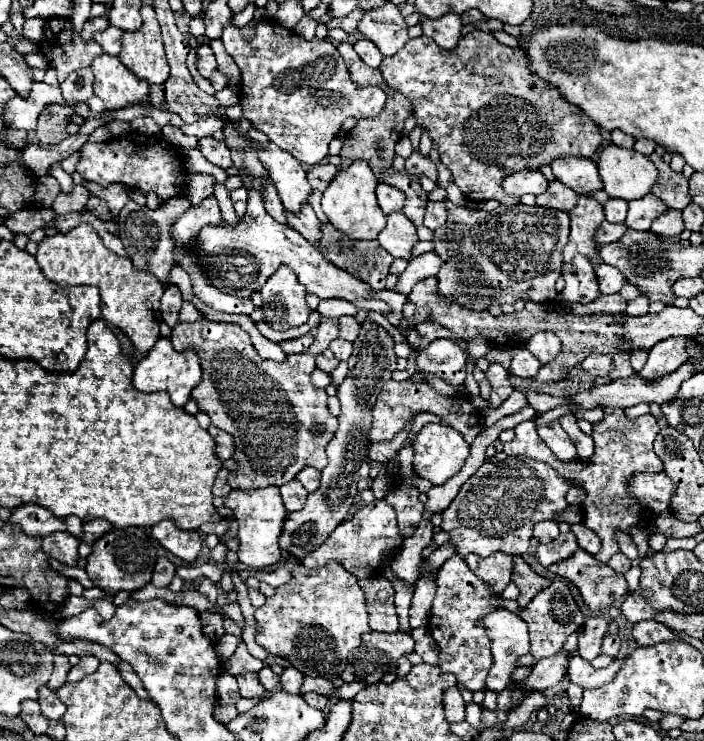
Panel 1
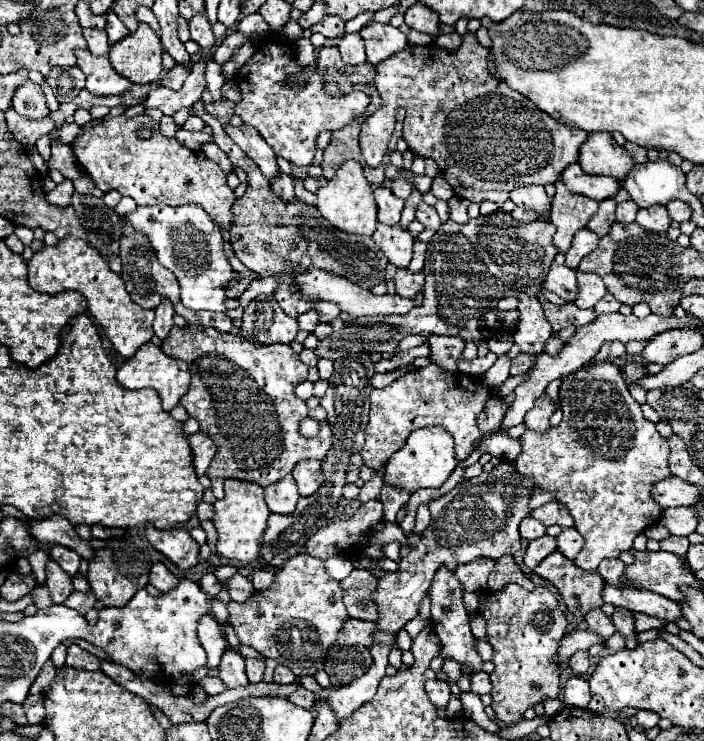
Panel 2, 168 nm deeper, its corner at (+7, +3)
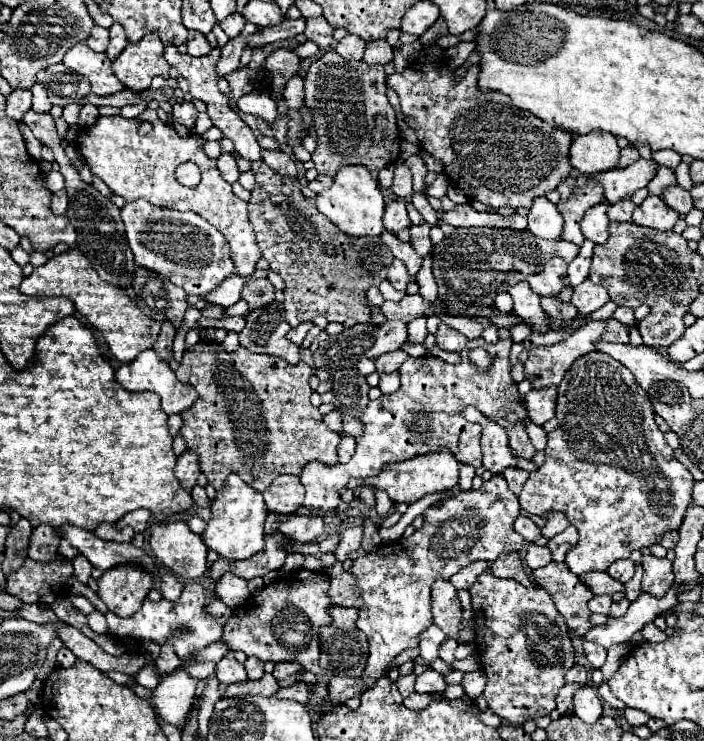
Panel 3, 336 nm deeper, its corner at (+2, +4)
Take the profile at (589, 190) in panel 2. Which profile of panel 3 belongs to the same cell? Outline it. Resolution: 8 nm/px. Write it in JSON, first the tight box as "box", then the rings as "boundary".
{"box":[592,159,658,203],"boundary":[[[638,159],[636,163],[632,163],[626,169],[612,169],[606,173],[596,173],[592,179],[602,183],[606,199],[610,203],[622,201],[622,199],[630,199],[634,191],[646,187],[646,183],[650,183],[650,179],[654,177],[654,171],[658,171],[658,163],[656,161],[648,161],[648,159]]]}

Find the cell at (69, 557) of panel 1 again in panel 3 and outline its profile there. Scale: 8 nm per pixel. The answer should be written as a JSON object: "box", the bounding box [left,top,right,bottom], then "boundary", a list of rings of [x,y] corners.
{"box":[72,555,92,583],"boundary":[[[76,555],[72,559],[72,563],[74,563],[74,577],[78,577],[80,583],[86,583],[90,579],[90,573],[92,573],[90,561],[84,555]]]}

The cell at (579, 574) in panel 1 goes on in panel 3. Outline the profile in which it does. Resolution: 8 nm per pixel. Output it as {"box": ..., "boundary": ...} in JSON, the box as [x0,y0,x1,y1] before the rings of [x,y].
{"box":[532,561,594,639],"boundary":[[[552,561],[542,569],[534,569],[532,579],[538,587],[546,589],[552,595],[558,613],[566,619],[568,627],[574,631],[576,637],[582,639],[586,635],[586,631],[590,631],[590,627],[594,627],[590,623],[592,613],[586,607],[586,603],[594,595],[584,583],[580,583],[578,575],[574,575],[566,567],[566,563]]]}

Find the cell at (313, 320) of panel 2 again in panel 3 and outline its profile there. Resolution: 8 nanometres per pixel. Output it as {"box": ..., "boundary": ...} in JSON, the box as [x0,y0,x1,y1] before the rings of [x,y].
{"box":[286,323,312,345],"boundary":[[[300,323],[298,327],[294,327],[286,337],[294,343],[294,345],[302,345],[304,343],[304,337],[308,335],[308,331],[310,331],[310,327],[312,327],[312,323]]]}

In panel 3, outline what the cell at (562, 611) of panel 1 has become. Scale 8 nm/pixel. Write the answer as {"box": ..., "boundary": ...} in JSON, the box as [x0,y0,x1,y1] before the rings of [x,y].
{"box":[468,571,574,725],"boundary":[[[484,571],[474,587],[468,589],[472,597],[472,611],[476,621],[476,647],[482,671],[486,673],[486,701],[500,719],[510,725],[522,725],[528,719],[548,715],[556,709],[556,693],[566,685],[564,675],[574,665],[574,647],[564,617],[556,611],[552,597],[540,587],[524,587],[512,579],[498,579],[490,571]]]}

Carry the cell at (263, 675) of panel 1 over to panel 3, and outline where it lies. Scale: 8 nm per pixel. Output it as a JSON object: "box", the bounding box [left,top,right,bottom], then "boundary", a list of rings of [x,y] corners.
{"box":[244,657,264,679],"boundary":[[[248,657],[246,663],[244,663],[244,667],[248,671],[248,679],[260,679],[264,675],[264,661],[260,661],[260,659]]]}

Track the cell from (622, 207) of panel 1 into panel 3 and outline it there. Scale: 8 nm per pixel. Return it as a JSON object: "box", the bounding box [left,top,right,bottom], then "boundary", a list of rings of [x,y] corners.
{"box":[582,205,608,245],"boundary":[[[594,205],[590,211],[586,211],[584,219],[582,219],[582,235],[590,241],[594,241],[596,245],[606,243],[608,239],[608,217],[606,217],[606,209],[608,205]]]}

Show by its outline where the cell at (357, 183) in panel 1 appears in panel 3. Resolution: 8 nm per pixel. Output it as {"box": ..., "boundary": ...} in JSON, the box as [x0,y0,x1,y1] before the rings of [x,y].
{"box":[316,165,384,237],"boundary":[[[348,165],[342,167],[330,189],[318,193],[316,207],[322,215],[326,215],[342,233],[350,237],[366,237],[380,235],[384,231],[382,215],[384,215],[384,195],[380,183],[372,179],[370,171],[364,165]]]}

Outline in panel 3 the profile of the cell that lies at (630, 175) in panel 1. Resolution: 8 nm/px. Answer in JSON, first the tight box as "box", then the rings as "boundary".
{"box":[570,131,620,175],"boundary":[[[594,131],[572,137],[570,163],[580,173],[594,175],[610,171],[618,163],[618,157],[620,157],[620,147],[612,133]]]}

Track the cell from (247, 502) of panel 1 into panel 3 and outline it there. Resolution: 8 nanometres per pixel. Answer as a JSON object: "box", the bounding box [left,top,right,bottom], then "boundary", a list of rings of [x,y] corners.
{"box":[202,475,268,559],"boundary":[[[230,475],[224,481],[224,489],[216,493],[216,499],[210,505],[212,517],[202,533],[202,541],[208,549],[216,551],[226,559],[250,559],[254,553],[262,551],[264,547],[264,519],[268,515],[268,507],[262,495],[246,485],[238,475]]]}

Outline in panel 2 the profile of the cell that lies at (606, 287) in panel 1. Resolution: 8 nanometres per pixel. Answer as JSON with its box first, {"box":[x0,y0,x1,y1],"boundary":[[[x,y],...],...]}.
{"box":[575,272,607,308],"boundary":[[[577,272],[577,280],[579,280],[579,294],[575,304],[579,308],[593,308],[607,292],[605,284],[601,282],[601,276],[597,276],[595,272]]]}

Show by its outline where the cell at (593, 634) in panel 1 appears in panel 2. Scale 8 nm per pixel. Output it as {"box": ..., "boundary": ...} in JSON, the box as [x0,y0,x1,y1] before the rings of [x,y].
{"box":[569,650,589,674],"boundary":[[[581,650],[581,652],[577,652],[577,654],[573,654],[571,658],[569,658],[569,666],[573,668],[573,672],[575,674],[585,674],[585,672],[589,672],[589,652],[587,650]]]}

